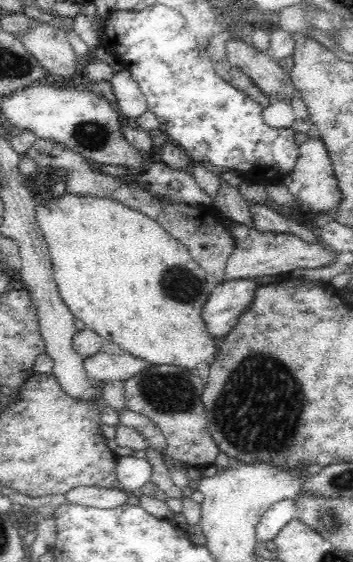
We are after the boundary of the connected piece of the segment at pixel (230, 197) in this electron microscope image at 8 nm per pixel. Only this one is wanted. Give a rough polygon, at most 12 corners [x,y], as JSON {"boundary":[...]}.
{"boundary":[[216,175],[220,190],[211,207],[234,222],[251,228],[250,203]]}

